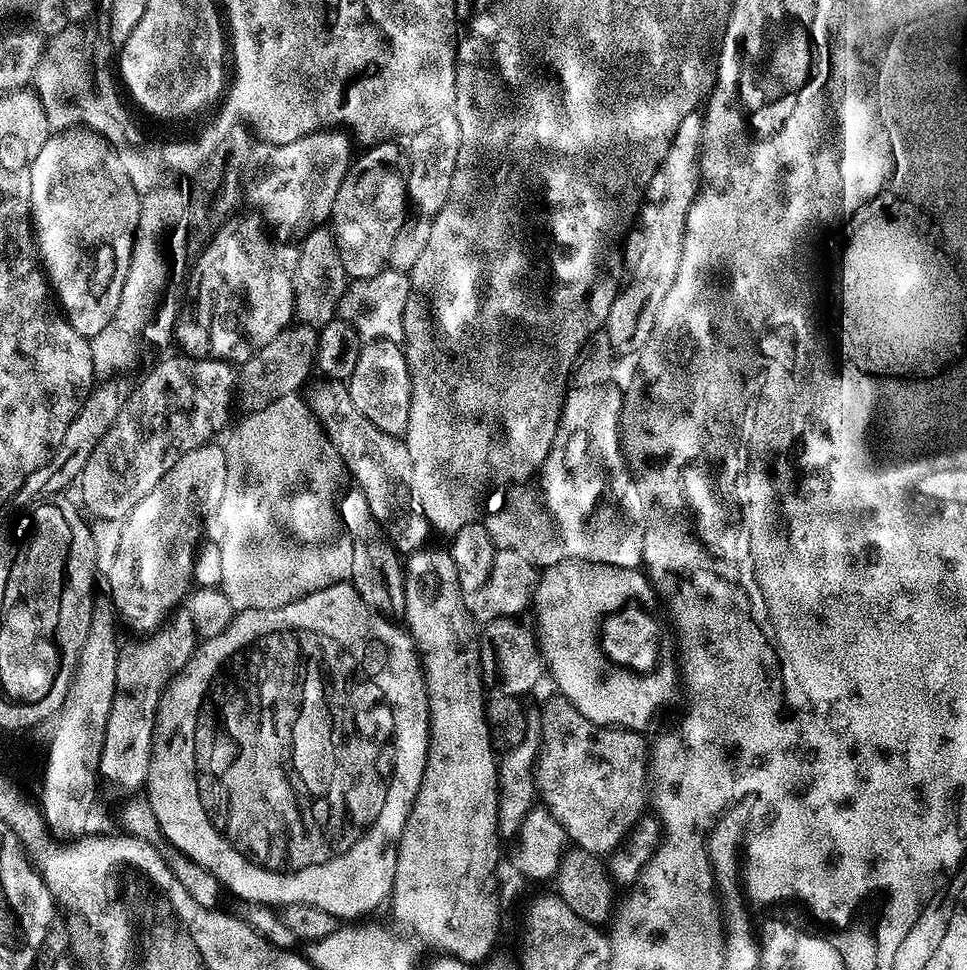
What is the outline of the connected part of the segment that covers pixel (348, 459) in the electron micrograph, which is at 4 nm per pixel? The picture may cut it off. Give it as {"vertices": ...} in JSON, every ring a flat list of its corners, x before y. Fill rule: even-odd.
{"vertices":[[320,378,317,381,316,385,314,385,315,383,311,385,311,388,313,387,312,396,307,397,308,408,312,411,313,416,320,421,320,426,323,428,324,433,328,435,329,442,334,445,336,452,340,455,340,459,344,461,347,475,349,477,353,476,354,484,361,488,366,500,369,502,370,513,380,523,395,551,400,554,403,554,403,552,410,552,408,554,419,553,419,548,428,540,430,525,426,517,414,514,414,504,410,499,408,491,410,450,404,444,403,439,390,436,378,430,370,421,362,418,358,406,354,406,354,402,350,398,350,390,345,381,329,380,327,378]]}

